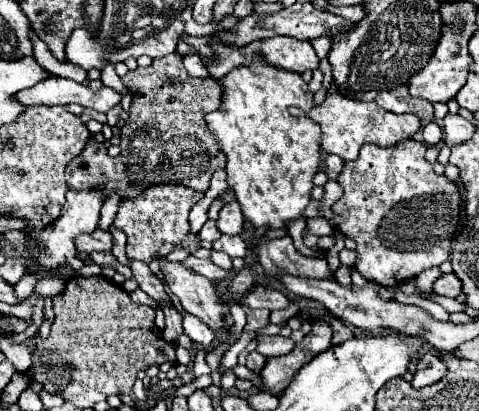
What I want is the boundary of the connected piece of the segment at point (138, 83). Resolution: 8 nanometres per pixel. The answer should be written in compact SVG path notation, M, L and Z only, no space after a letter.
M172 53L154 59L150 67L128 71L122 83L132 91L132 103L120 135L120 155L110 157L106 145L90 137L84 151L66 167L68 187L88 191L108 185L108 195L116 193L122 199L134 199L144 189L164 183L178 183L206 193L214 171L226 167L220 143L204 121L206 113L218 109L222 103L224 87L220 81L212 77L190 77L182 65L182 57Z

